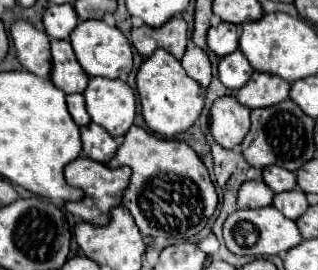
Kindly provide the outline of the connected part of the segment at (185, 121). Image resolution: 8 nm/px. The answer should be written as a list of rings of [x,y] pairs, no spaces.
[[[159,48],[155,50],[137,72],[137,92],[141,100],[141,112],[145,118],[147,128],[161,136],[161,138],[173,138],[181,132],[187,132],[195,120],[199,118],[203,110],[203,94],[195,80],[191,80],[181,62],[175,60],[167,50]]]

